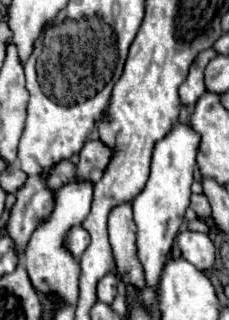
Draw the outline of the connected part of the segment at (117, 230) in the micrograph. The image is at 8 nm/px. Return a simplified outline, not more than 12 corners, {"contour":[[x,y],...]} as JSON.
{"contour":[[131,204],[109,214],[109,242],[117,276],[143,290]]}

